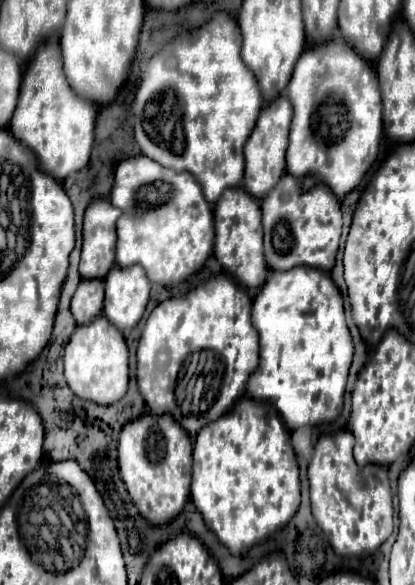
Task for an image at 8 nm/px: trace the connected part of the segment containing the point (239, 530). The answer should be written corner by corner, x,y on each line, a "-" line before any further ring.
240,398
230,412
200,428
198,446
194,442
192,502
204,516
208,528
218,536
224,546
230,548
232,554
242,554
246,548
262,542
290,522
300,504
298,464
294,448
290,444
290,432
268,402

